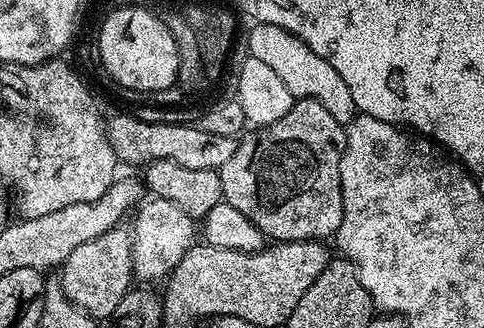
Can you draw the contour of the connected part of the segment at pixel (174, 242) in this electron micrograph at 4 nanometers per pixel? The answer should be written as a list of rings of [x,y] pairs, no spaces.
[[[157,197],[147,198],[137,208],[133,219],[132,265],[134,266],[134,279],[138,281],[150,281],[146,279],[165,280],[170,272],[176,269],[176,265],[180,265],[184,253],[192,246],[193,239],[190,238],[193,237],[194,231],[196,235],[196,221],[188,213],[184,213],[184,209],[180,209],[180,205],[176,205],[172,201],[164,201]]]

